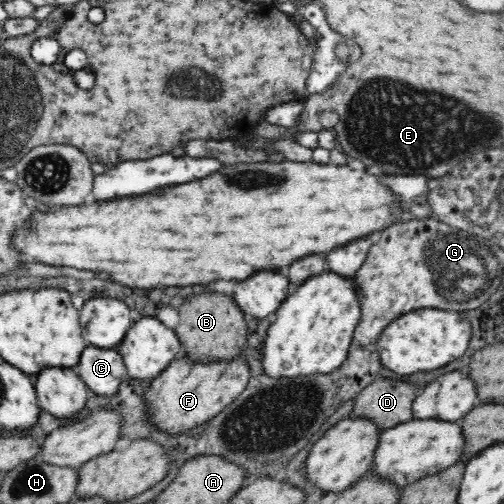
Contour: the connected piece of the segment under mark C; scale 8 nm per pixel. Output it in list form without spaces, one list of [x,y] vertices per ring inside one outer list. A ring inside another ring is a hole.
[[[87,345],[80,354],[78,366],[72,368],[95,394],[110,396],[118,390],[127,374],[122,355],[114,348]]]

